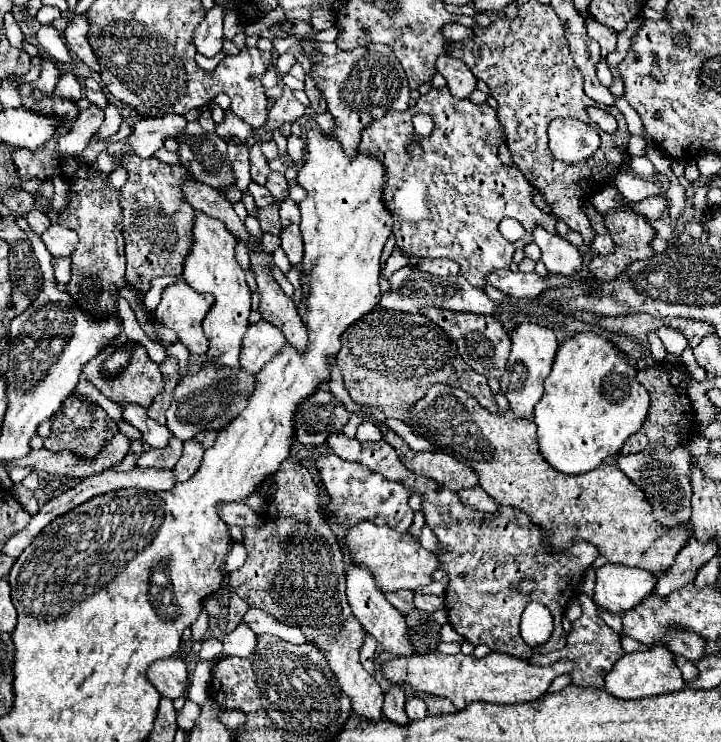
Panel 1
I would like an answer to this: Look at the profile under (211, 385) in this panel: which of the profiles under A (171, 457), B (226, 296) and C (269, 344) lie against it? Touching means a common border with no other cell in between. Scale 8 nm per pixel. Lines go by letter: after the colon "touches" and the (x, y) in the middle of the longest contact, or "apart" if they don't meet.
A: touches (177, 437)
B: touches (221, 366)
C: touches (247, 371)

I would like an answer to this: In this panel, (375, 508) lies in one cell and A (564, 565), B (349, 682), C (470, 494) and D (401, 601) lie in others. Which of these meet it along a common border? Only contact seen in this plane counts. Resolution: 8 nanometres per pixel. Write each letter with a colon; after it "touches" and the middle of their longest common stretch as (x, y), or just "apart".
A: touches (372, 469)
B: touches (328, 511)
C: apart
D: apart

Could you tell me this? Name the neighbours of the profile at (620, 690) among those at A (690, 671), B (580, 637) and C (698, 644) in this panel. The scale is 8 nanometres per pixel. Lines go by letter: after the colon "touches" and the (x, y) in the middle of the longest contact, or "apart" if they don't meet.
A: touches (679, 670)
B: touches (611, 669)
C: touches (668, 648)

